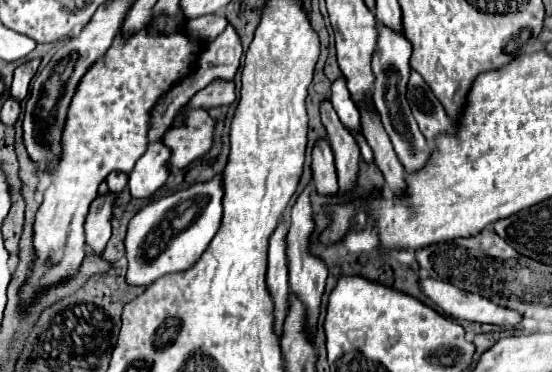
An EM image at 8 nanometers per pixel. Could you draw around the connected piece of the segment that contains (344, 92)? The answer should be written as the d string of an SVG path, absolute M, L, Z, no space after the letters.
M344 78L336 80L332 84L332 96L330 96L330 102L340 118L340 122L352 130L352 132L362 132L360 128L360 110L356 110L356 104L352 102L350 94L348 94L348 88L344 86Z

